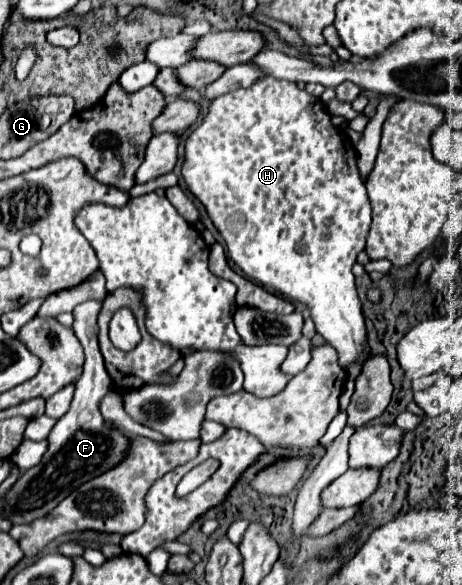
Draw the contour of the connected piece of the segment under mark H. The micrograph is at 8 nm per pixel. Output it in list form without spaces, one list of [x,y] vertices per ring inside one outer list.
[[[266,76],[250,88],[216,98],[202,124],[190,134],[182,164],[190,192],[204,204],[210,220],[222,234],[230,260],[266,290],[310,308],[318,334],[338,352],[340,368],[368,360],[366,324],[352,266],[366,246],[372,208],[358,176],[356,150],[342,128],[332,126],[324,104],[300,90],[294,82]]]

